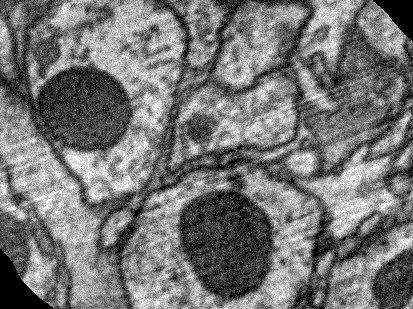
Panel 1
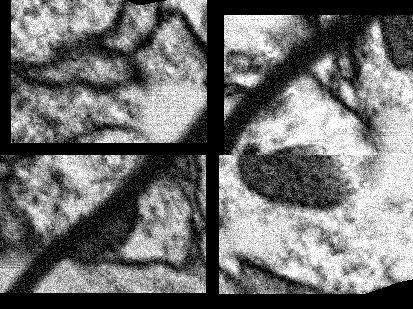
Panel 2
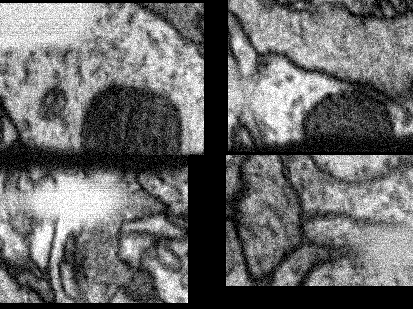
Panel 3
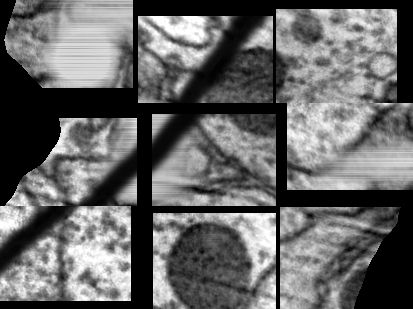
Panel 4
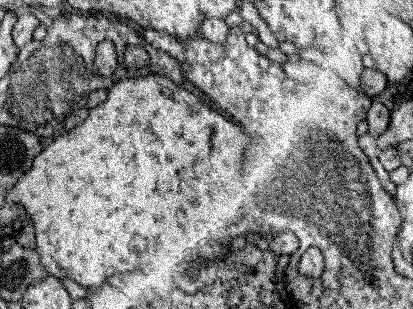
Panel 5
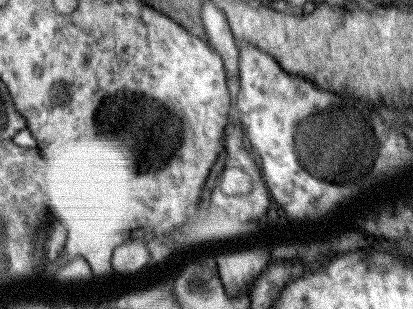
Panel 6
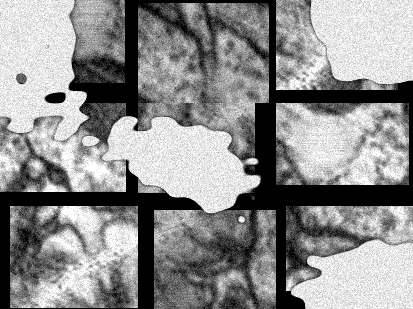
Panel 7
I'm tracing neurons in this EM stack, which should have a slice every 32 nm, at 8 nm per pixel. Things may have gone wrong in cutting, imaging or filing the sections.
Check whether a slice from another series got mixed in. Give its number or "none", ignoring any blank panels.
5

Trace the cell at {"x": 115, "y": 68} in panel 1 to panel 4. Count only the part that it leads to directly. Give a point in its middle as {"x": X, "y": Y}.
{"x": 174, "y": 266}

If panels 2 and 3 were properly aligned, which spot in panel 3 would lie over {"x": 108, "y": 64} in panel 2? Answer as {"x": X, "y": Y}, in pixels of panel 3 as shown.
{"x": 329, "y": 237}

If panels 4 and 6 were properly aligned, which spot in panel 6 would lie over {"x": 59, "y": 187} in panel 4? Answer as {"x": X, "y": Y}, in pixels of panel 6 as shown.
{"x": 255, "y": 287}

